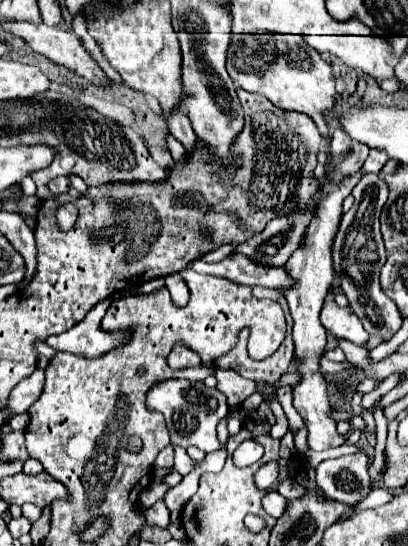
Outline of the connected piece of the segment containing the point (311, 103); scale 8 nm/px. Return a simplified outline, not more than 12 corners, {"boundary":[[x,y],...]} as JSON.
{"boundary":[[235,34],[231,80],[329,142],[331,66],[291,34]]}

